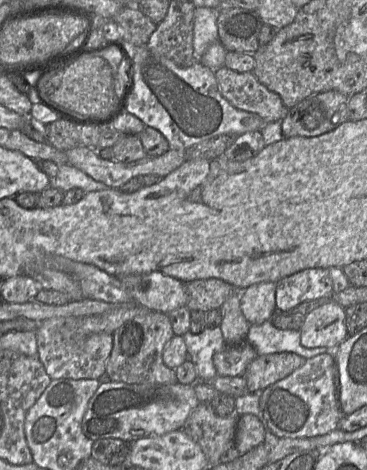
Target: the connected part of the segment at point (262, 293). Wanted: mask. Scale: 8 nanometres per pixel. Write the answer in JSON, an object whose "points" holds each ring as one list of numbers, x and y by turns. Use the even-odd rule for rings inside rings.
{"points":[[261,282,242,290,240,307,251,325,271,320,276,311,276,283]]}

